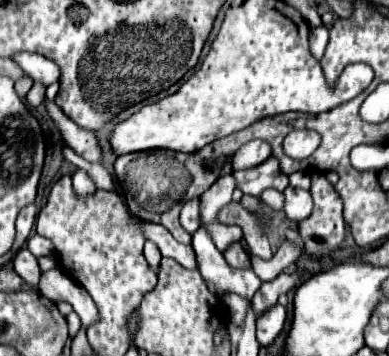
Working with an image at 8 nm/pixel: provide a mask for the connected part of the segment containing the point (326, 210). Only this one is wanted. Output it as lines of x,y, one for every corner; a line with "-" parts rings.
324,173
310,175
310,193
314,211
308,219
300,221
298,231
304,241
304,251
310,257
322,257
336,251
346,237
346,223
342,217
342,199
334,185
328,183

